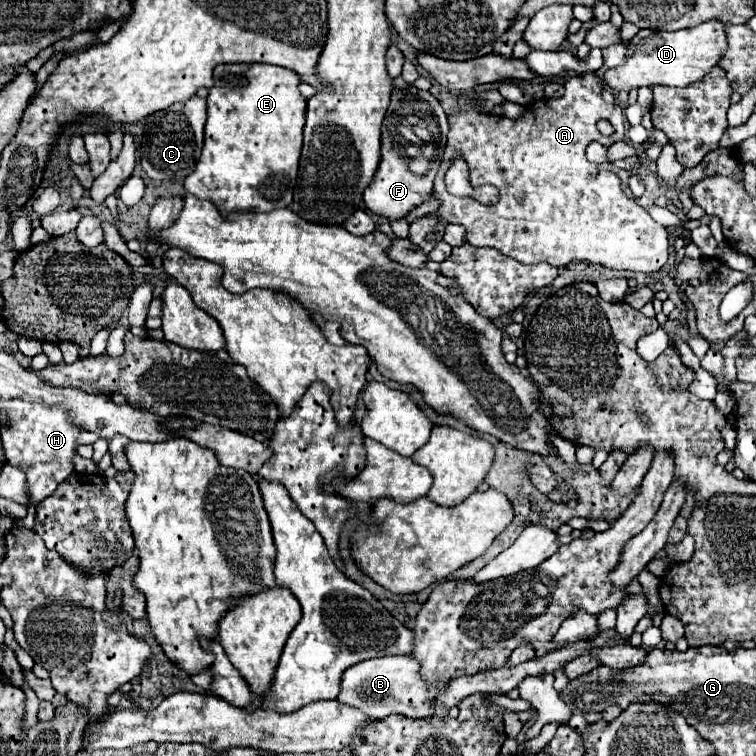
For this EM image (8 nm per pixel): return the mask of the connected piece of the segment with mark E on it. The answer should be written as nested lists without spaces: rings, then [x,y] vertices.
[[[233,63],[233,65],[219,65],[215,69],[215,85],[209,89],[207,95],[207,125],[205,125],[205,147],[201,153],[201,159],[197,163],[197,169],[185,179],[185,189],[193,193],[197,199],[209,199],[215,203],[219,213],[225,217],[233,211],[261,211],[261,213],[271,213],[273,209],[279,207],[289,207],[293,193],[291,193],[291,183],[297,179],[297,167],[299,167],[299,153],[301,153],[301,141],[303,141],[303,125],[305,125],[305,97],[299,93],[299,77],[285,67],[277,65],[265,65],[265,63]]]

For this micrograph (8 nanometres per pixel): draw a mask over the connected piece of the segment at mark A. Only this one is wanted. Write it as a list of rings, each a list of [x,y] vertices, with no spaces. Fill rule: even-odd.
[[[579,73],[565,83],[565,95],[559,99],[539,99],[525,107],[525,113],[519,119],[507,119],[503,115],[485,113],[479,105],[467,103],[459,105],[457,111],[449,115],[449,137],[443,161],[439,165],[431,197],[439,201],[435,217],[443,223],[459,223],[465,227],[465,241],[475,247],[495,247],[503,255],[509,255],[521,263],[539,263],[545,261],[555,267],[565,267],[571,261],[589,261],[599,263],[609,269],[623,271],[641,271],[653,273],[661,269],[667,261],[669,235],[667,229],[651,219],[651,215],[621,187],[621,181],[615,171],[599,169],[595,163],[589,163],[585,157],[585,147],[589,141],[599,141],[611,145],[613,141],[623,139],[623,111],[617,103],[605,103],[601,99],[603,83],[595,73]],[[607,119],[613,127],[613,135],[601,135],[597,121]],[[455,153],[461,153],[469,165],[471,187],[493,185],[499,189],[499,201],[493,205],[483,205],[471,197],[449,195],[443,183],[445,169]]]

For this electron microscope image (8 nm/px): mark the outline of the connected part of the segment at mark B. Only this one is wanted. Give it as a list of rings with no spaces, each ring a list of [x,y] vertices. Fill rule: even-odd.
[[[389,655],[389,657],[361,661],[345,669],[341,685],[341,701],[347,705],[355,705],[361,711],[367,711],[367,715],[375,719],[385,719],[393,713],[411,719],[419,717],[427,719],[431,717],[431,699],[435,697],[435,691],[443,689],[445,685],[427,687],[417,671],[419,663],[409,655]]]

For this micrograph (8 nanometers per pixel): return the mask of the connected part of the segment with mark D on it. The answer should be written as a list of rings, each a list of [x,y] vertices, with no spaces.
[[[707,21],[691,29],[679,29],[673,33],[667,31],[651,31],[639,29],[639,33],[627,43],[627,57],[619,69],[609,69],[603,75],[603,83],[611,91],[631,91],[639,87],[653,85],[669,85],[669,87],[687,87],[699,81],[705,73],[709,73],[723,51],[725,45],[723,23]]]

